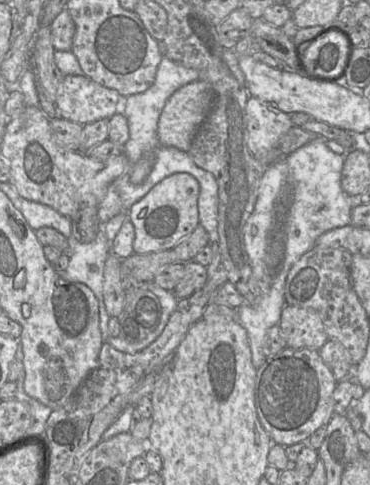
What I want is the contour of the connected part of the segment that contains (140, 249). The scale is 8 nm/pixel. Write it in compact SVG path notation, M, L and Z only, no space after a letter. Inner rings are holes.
M174 173L156 184L128 211L135 231L133 251L135 254L171 250L182 239L190 235L199 225L199 182L188 173Z

